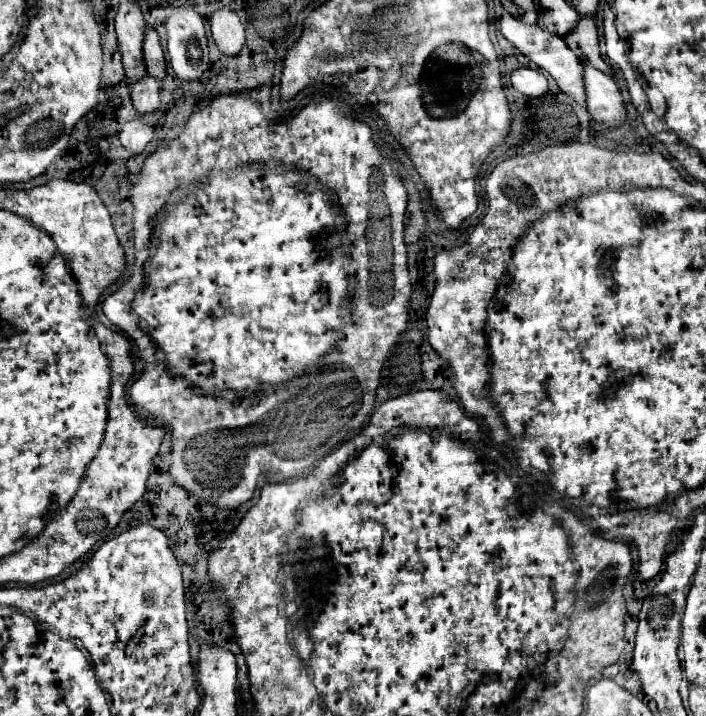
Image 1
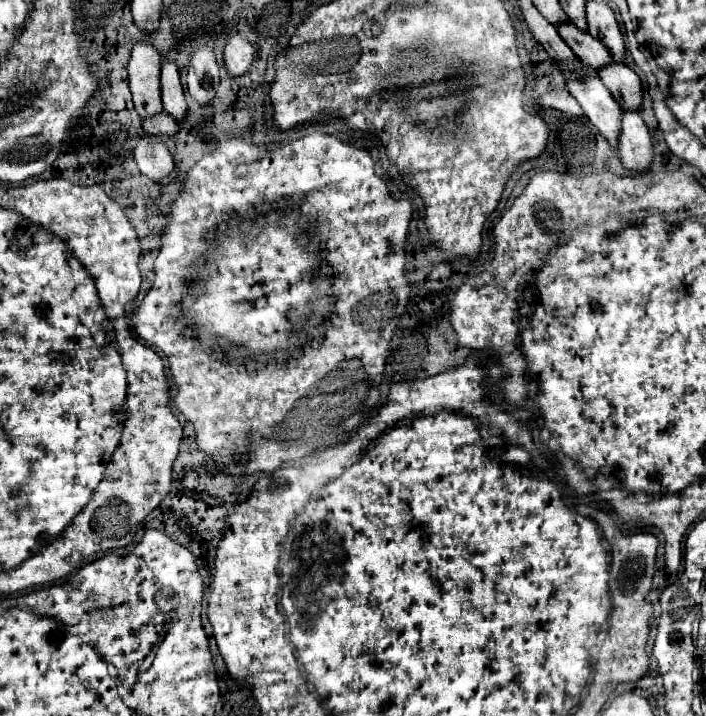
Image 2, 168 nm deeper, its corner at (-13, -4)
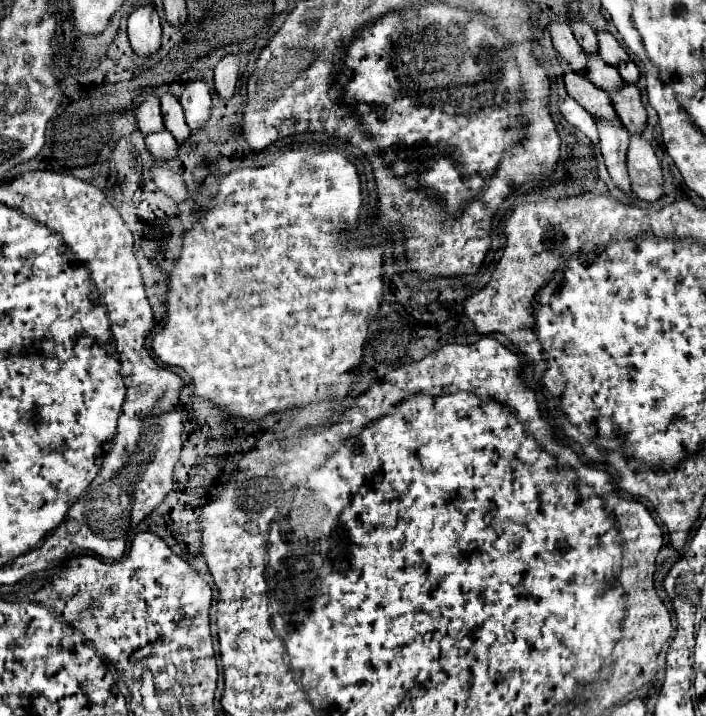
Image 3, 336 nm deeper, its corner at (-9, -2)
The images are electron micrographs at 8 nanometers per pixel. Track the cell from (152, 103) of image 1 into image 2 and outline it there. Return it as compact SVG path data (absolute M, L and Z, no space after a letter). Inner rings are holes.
M161 113L161 115L155 115L155 117L149 117L143 121L143 129L147 135L161 135L161 137L171 137L179 131L179 123L167 115L167 113Z

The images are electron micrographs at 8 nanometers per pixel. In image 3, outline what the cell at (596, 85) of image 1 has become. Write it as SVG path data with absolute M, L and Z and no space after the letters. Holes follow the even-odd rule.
M631 135L627 151L627 171L631 179L631 191L643 201L657 201L663 193L661 165L655 157L653 147L639 135Z

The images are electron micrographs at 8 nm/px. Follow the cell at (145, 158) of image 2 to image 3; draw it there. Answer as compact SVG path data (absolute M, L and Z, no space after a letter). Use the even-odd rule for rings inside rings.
M155 161L155 165L149 167L149 173L153 177L153 183L165 191L173 201L185 201L187 199L187 189L183 183L183 177L175 171L171 171L163 161Z

